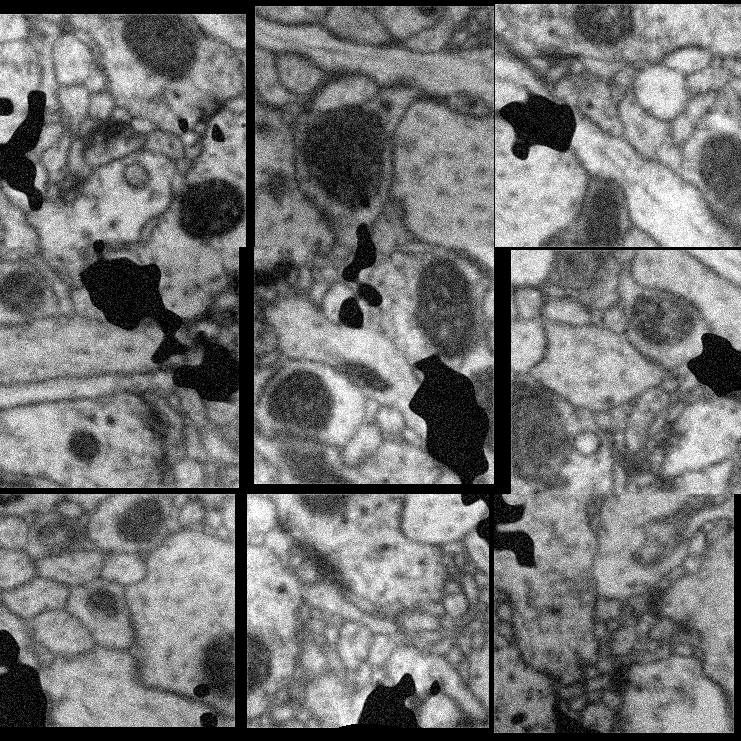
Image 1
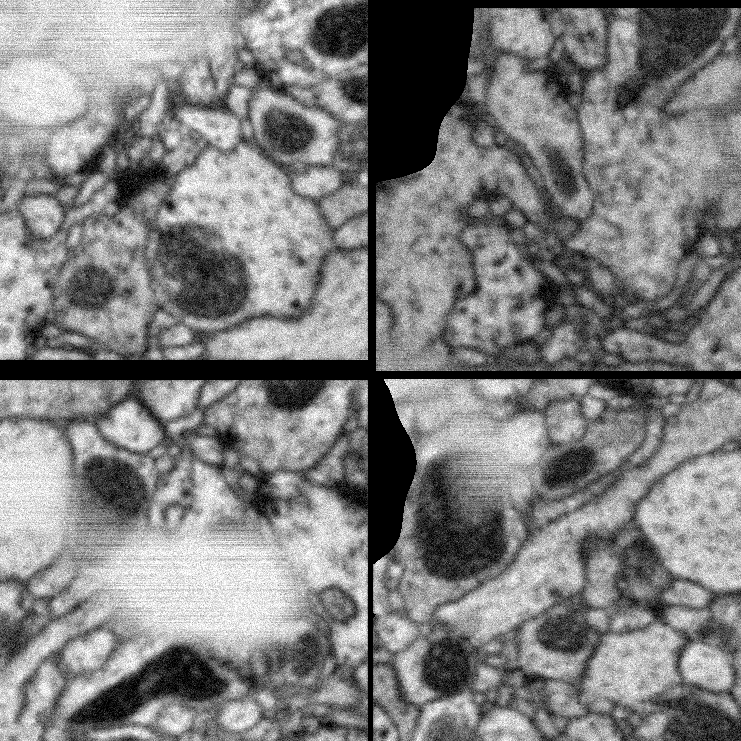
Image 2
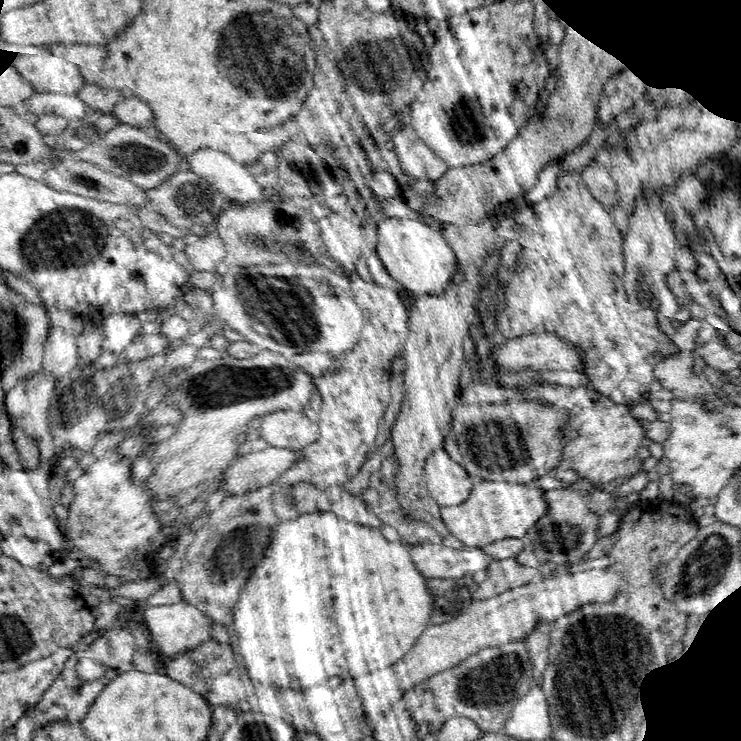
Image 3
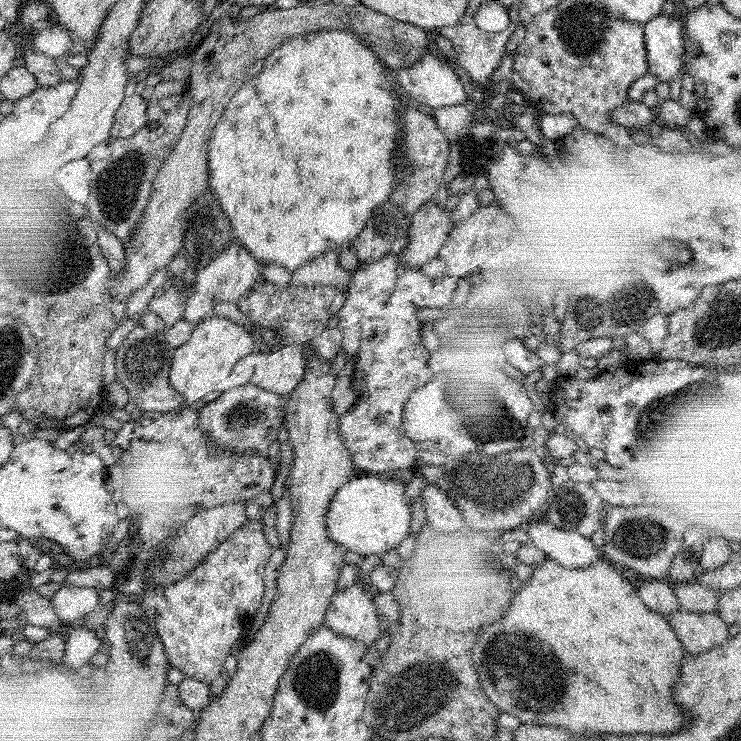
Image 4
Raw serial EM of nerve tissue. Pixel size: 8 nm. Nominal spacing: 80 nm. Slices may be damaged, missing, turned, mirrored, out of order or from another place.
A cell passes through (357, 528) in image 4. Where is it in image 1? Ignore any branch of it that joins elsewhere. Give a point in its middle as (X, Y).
(444, 508)

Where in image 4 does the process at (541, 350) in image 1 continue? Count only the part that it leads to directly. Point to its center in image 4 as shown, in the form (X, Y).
(278, 366)

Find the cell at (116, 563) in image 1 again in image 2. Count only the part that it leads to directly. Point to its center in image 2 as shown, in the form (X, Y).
(318, 181)

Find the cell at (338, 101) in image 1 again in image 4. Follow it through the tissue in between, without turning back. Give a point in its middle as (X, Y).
(436, 83)

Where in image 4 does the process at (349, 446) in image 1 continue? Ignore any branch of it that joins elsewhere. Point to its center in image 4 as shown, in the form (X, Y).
(441, 512)

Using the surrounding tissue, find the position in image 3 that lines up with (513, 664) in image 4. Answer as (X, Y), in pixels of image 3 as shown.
(268, 62)

